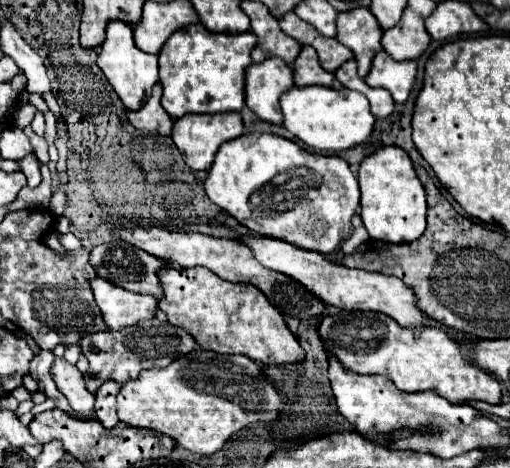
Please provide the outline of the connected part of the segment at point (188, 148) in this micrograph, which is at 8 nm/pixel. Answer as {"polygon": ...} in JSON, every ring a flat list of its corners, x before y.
{"polygon":[[218,112,218,114,188,114,178,120,174,120,174,128,170,138,178,146,180,154,184,156,184,162,192,170,208,170,212,166,214,154,220,148,222,142,234,140,244,132,242,116,238,112]]}

